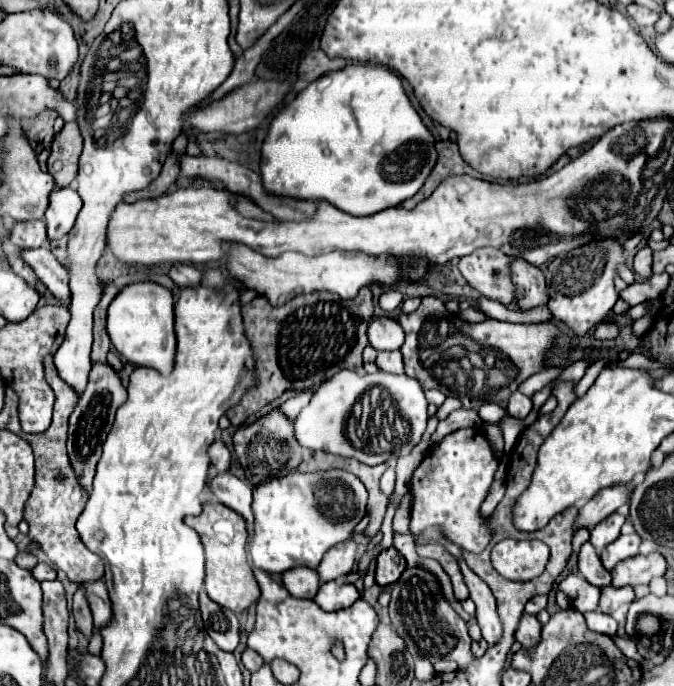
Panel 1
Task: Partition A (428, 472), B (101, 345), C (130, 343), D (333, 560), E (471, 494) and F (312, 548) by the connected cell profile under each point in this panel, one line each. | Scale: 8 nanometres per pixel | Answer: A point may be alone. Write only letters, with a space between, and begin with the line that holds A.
A E
B
C
D
F

